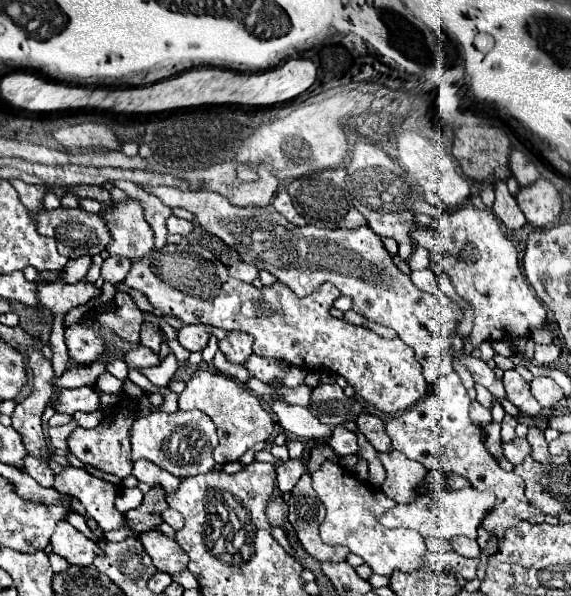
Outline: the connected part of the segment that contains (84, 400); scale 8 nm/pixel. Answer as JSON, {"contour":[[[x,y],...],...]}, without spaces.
{"contour":[[[91,386],[61,390],[55,400],[55,410],[59,414],[75,414],[75,412],[95,412],[101,408],[99,392]]]}

